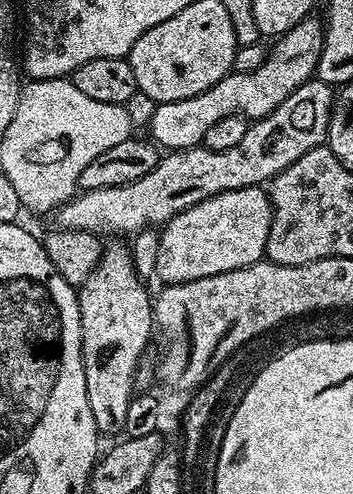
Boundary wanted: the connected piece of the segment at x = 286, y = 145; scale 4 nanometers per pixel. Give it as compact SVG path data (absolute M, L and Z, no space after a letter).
M311 78L287 96L283 105L267 113L267 117L250 122L247 133L232 149L212 151L198 145L162 154L155 167L133 183L82 190L68 199L56 208L56 226L92 231L98 237L104 236L104 231L114 231L117 237L133 237L145 228L169 223L176 215L191 209L191 205L199 205L199 201L207 197L231 189L268 184L279 172L287 169L287 165L299 161L303 153L326 142L334 98L335 91L330 84Z

